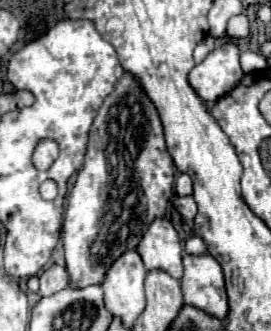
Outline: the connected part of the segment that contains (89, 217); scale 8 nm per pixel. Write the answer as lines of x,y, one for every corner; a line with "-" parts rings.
124,71
94,117
84,165
68,195
62,243
70,283
102,283
112,261
126,249
136,249
150,221
166,213
172,183
174,163
166,149
158,111
140,81

